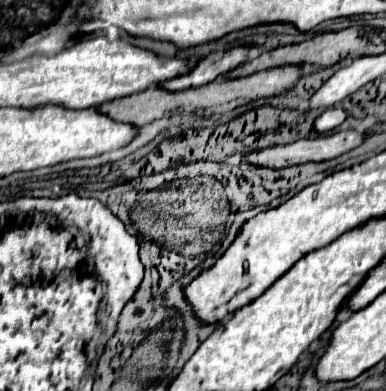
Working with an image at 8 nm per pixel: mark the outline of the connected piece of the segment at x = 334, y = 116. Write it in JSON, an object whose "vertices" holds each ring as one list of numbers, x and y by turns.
{"vertices":[[331,107,331,109,323,111,323,113,315,119,313,127,315,127,317,133,325,133,325,131,331,131,331,129,339,127,339,125,345,121,345,117,347,117,347,115,345,115,343,109,339,109,339,107]]}

